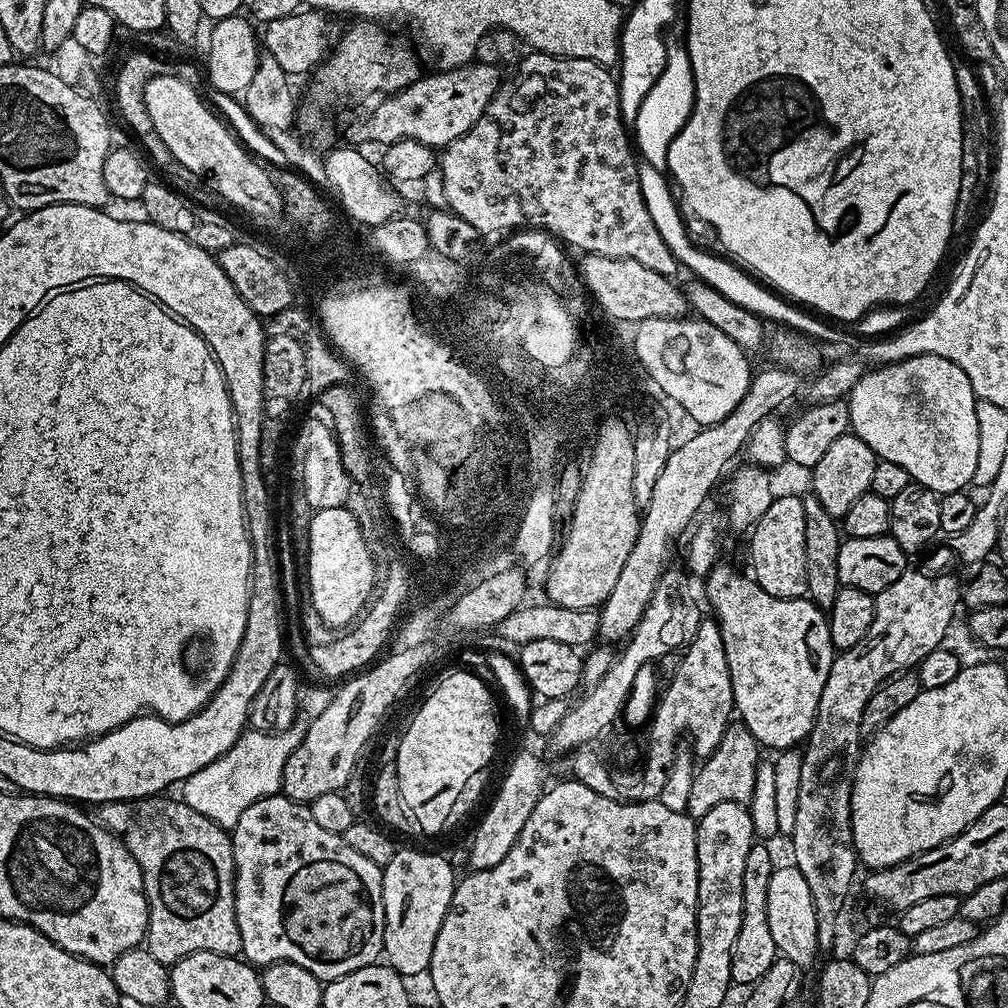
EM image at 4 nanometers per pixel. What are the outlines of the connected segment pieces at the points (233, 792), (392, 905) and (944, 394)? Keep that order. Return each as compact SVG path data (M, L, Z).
M304 718L296 719L291 726L281 732L274 734L262 734L245 730L210 766L198 770L190 778L182 782L182 799L186 806L198 810L198 814L206 814L210 822L214 822L219 828L230 830L238 826L238 818L246 806L254 806L267 796L274 796L280 792L280 783L282 782L282 770L286 770L286 758L298 750L302 738L308 729L308 720Z
M401 847L382 869L382 906L384 907L383 959L399 976L424 976L434 954L434 942L452 895L458 875L452 864L436 852L419 852L416 848Z
M923 352L920 356L873 367L865 371L858 382L854 382L846 399L850 410L848 426L851 435L862 438L877 458L902 466L909 481L937 494L958 492L972 484L974 466L978 463L977 399L970 386L970 378L966 378L966 374L962 374L950 358L938 358L938 354Z

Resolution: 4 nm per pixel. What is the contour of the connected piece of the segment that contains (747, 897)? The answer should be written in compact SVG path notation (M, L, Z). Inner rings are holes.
M764 842L753 843L750 854L746 854L746 867L742 873L742 926L738 930L738 942L734 942L730 974L733 984L758 983L778 957L774 937L770 935L770 921L766 919L766 894L774 861L769 845Z

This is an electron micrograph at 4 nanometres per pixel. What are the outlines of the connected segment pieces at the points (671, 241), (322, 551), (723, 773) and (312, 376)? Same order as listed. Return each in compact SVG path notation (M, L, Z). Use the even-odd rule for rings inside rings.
M643 160L638 162L638 166L639 185L642 188L642 196L646 201L646 208L650 213L650 218L653 219L654 224L658 227L658 232L662 236L663 241L666 242L667 248L670 249L687 271L689 269L697 275L695 277L699 281L708 284L712 289L718 290L723 297L729 298L735 305L742 306L747 312L752 312L755 316L759 316L759 318L765 321L782 322L784 324L781 325L793 331L798 331L803 335L814 336L812 338L816 340L819 340L818 338L822 340L832 340L835 338L835 332L828 325L824 324L826 322L823 319L790 303L779 293L772 291L769 287L760 283L755 277L752 277L745 269L742 269L733 261L730 261L730 263L694 246L685 226L682 224L680 212L670 192L670 190L672 191L671 185L667 177L663 174L663 171Z
M347 506L313 511L309 526L308 566L315 610L332 629L340 630L351 625L365 611L376 578L372 555L362 538L362 530Z
M733 722L722 734L722 742L699 765L690 788L687 813L693 818L706 814L706 810L714 810L721 802L738 802L748 804L754 794L756 771L762 763L762 745L756 741L754 734L742 722Z
M299 306L282 310L277 316L271 317L266 324L264 338L264 410L269 417L284 416L295 404L304 404L307 400L319 397L331 386L341 383L346 364L330 347L328 340L322 335L317 321L307 316Z

